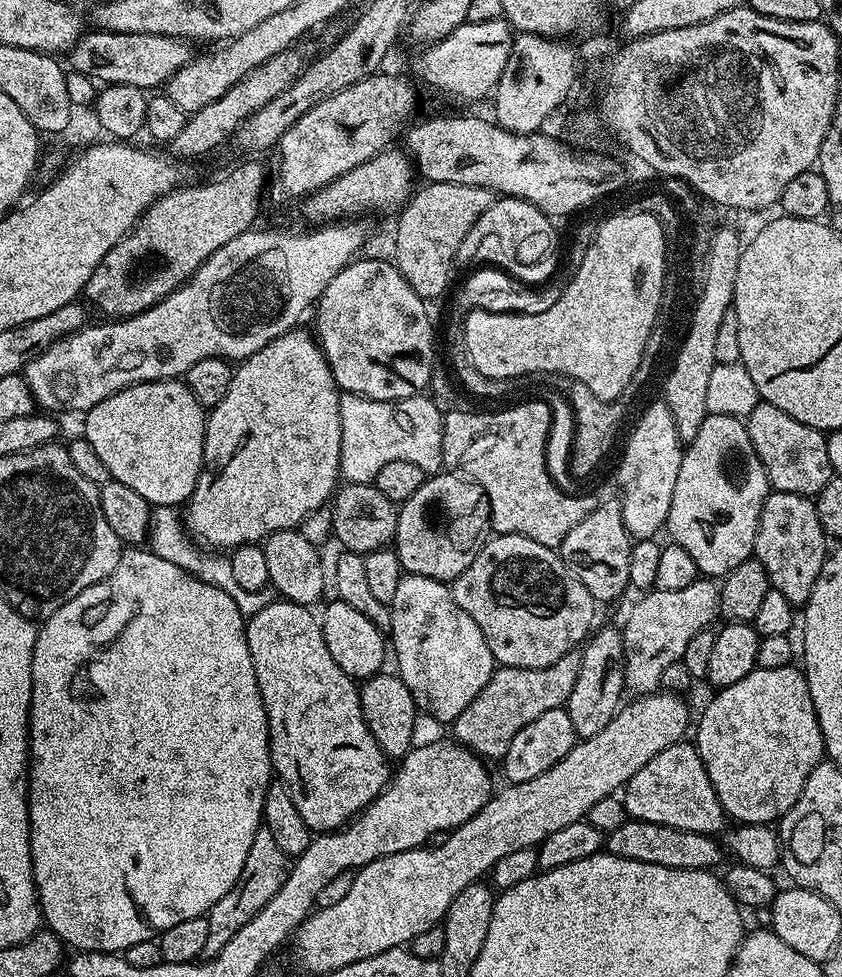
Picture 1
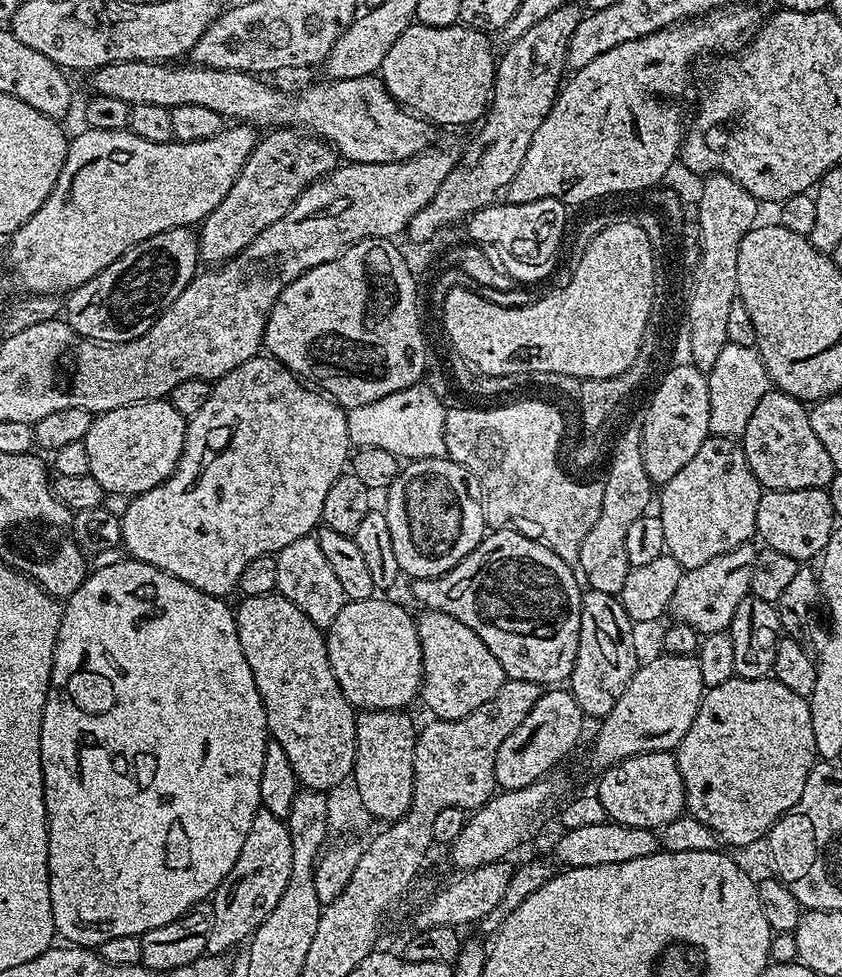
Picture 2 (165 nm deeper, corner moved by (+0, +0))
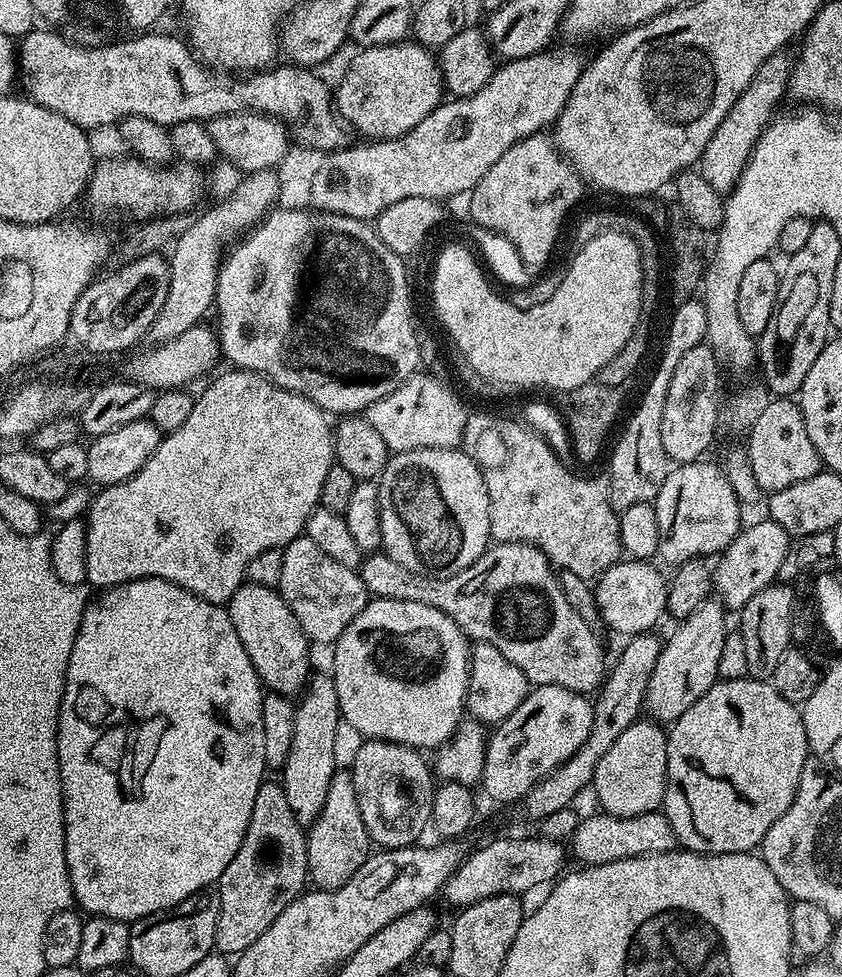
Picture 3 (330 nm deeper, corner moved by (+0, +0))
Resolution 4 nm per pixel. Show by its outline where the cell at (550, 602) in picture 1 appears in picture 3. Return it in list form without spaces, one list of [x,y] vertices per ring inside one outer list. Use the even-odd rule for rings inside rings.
[[[496,542],[480,555],[478,562],[449,576],[423,576],[414,570],[406,570],[402,562],[394,562],[387,552],[377,550],[361,559],[358,571],[369,597],[422,602],[422,606],[434,606],[434,610],[442,610],[442,614],[449,616],[465,636],[473,641],[490,642],[490,646],[506,654],[506,658],[514,662],[522,674],[526,674],[529,685],[562,686],[571,692],[592,694],[604,683],[604,648],[599,638],[592,633],[593,625],[581,618],[570,602],[566,602],[557,569],[541,548],[518,542]]]

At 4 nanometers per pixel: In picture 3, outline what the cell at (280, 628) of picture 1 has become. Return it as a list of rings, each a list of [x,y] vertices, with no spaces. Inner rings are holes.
[[[245,582],[228,599],[226,607],[230,622],[234,622],[234,630],[238,630],[238,638],[242,638],[242,646],[246,646],[246,654],[250,654],[250,662],[261,685],[269,692],[289,698],[299,697],[313,671],[308,661],[310,641],[284,597],[277,589]]]

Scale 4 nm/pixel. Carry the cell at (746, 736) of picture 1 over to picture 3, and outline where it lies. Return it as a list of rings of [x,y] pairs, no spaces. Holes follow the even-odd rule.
[[[720,680],[682,718],[673,720],[668,733],[668,781],[662,811],[670,822],[677,845],[689,852],[752,852],[766,838],[766,830],[790,810],[796,797],[802,766],[810,759],[801,709],[786,702],[766,680]]]

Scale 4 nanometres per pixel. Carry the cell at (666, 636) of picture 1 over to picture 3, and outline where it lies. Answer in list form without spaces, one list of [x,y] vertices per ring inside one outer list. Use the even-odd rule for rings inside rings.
[[[768,519],[758,526],[741,527],[740,533],[733,538],[728,548],[719,553],[714,564],[714,592],[725,609],[744,608],[746,602],[750,602],[750,598],[758,594],[758,590],[773,583],[789,547],[788,531],[778,526],[778,522]]]

